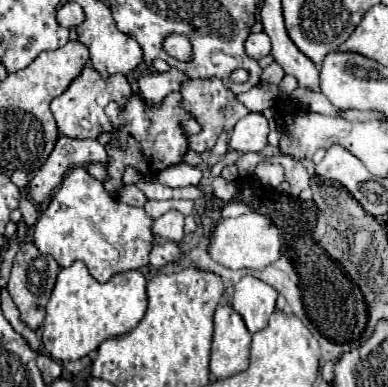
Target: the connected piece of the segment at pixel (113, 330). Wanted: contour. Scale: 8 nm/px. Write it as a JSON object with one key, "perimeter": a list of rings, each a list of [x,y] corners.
{"perimeter":[[[74,262],[60,270],[46,306],[46,320],[42,326],[44,352],[58,362],[80,360],[96,350],[100,342],[130,334],[144,318],[146,306],[146,280],[138,270],[122,272],[106,284],[100,284],[88,274],[82,262]]]}

